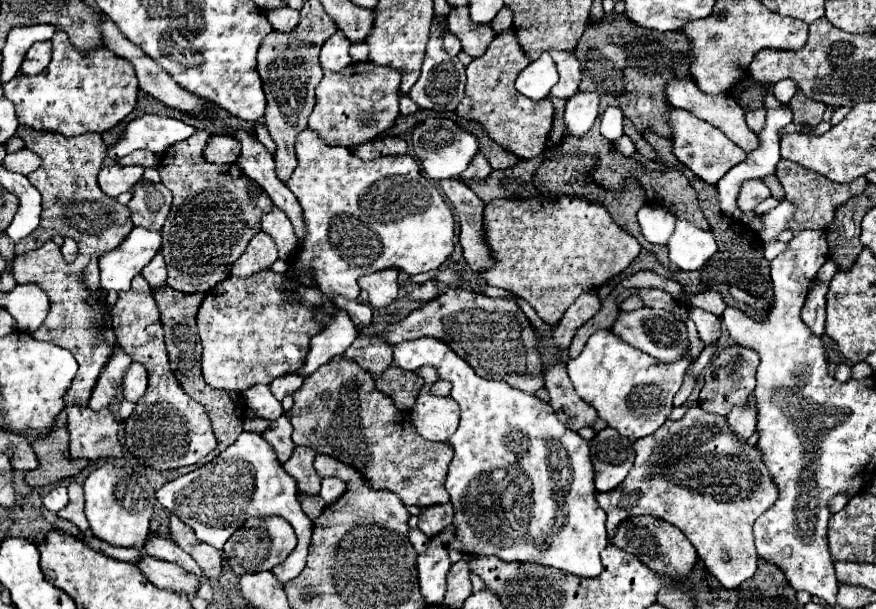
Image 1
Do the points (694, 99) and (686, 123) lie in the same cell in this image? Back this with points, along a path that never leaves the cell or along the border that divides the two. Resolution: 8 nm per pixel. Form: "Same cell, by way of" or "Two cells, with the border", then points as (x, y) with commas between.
Two cells, with the border (673, 107), (688, 111), (700, 118), (700, 120), (704, 120), (705, 123), (713, 124), (718, 130), (724, 132), (734, 144), (740, 146), (747, 153)

